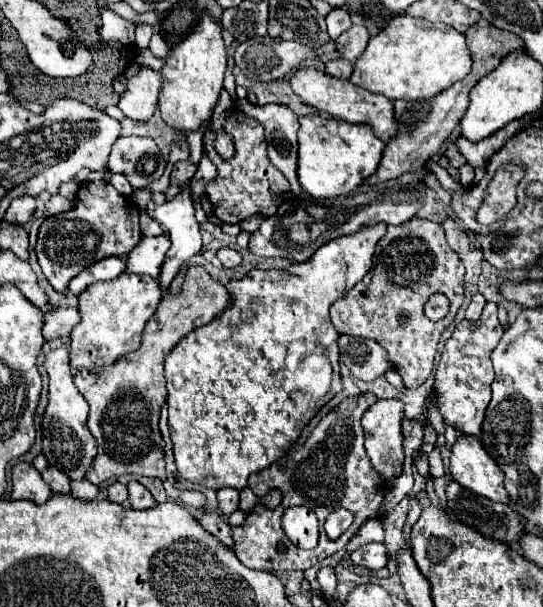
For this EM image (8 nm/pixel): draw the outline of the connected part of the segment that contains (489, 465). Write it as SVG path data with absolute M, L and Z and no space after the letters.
M460 435L450 453L450 473L456 483L462 483L462 487L470 493L492 501L510 501L502 487L502 471L494 459L486 455L478 437Z

